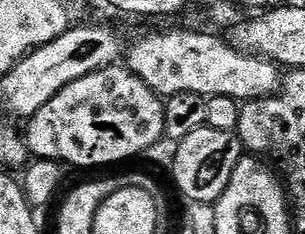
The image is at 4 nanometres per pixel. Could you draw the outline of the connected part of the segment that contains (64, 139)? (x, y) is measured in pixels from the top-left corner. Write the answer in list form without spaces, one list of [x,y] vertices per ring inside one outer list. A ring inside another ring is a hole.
[[[113,67],[94,71],[82,79],[74,79],[74,83],[62,87],[62,91],[58,91],[58,95],[54,95],[46,107],[27,118],[26,125],[26,144],[33,158],[59,161],[65,166],[77,165],[80,169],[96,169],[99,165],[116,165],[119,161],[128,161],[154,148],[159,141],[163,142],[164,101],[127,67]]]

